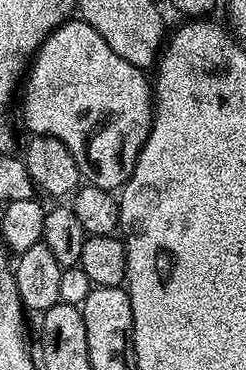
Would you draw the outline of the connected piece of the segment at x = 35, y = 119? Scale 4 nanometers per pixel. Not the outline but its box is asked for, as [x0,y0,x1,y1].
[21,20,155,192]

